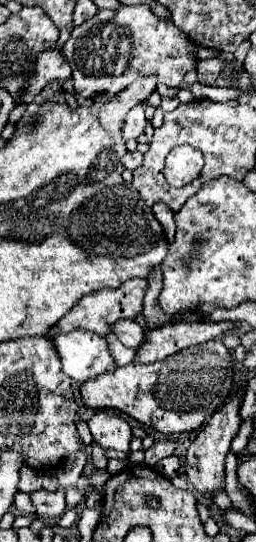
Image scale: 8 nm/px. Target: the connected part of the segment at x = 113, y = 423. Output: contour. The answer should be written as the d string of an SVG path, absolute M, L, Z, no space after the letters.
M95 411L89 419L89 429L93 439L103 449L117 449L123 453L129 453L129 441L131 441L131 427L129 423L115 411Z

